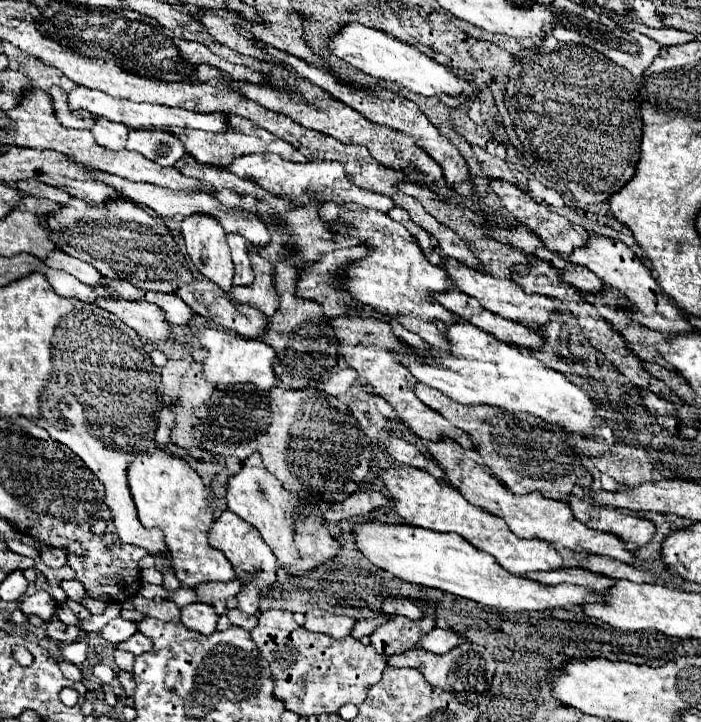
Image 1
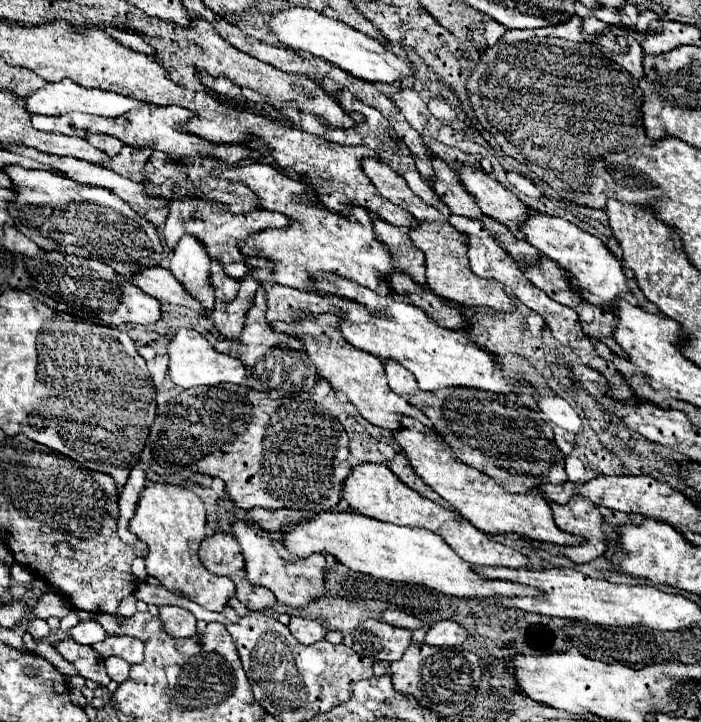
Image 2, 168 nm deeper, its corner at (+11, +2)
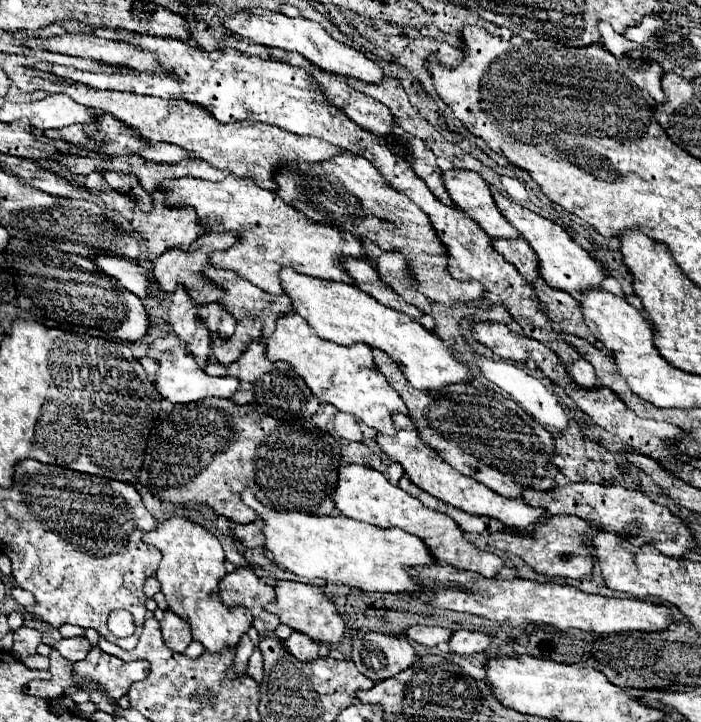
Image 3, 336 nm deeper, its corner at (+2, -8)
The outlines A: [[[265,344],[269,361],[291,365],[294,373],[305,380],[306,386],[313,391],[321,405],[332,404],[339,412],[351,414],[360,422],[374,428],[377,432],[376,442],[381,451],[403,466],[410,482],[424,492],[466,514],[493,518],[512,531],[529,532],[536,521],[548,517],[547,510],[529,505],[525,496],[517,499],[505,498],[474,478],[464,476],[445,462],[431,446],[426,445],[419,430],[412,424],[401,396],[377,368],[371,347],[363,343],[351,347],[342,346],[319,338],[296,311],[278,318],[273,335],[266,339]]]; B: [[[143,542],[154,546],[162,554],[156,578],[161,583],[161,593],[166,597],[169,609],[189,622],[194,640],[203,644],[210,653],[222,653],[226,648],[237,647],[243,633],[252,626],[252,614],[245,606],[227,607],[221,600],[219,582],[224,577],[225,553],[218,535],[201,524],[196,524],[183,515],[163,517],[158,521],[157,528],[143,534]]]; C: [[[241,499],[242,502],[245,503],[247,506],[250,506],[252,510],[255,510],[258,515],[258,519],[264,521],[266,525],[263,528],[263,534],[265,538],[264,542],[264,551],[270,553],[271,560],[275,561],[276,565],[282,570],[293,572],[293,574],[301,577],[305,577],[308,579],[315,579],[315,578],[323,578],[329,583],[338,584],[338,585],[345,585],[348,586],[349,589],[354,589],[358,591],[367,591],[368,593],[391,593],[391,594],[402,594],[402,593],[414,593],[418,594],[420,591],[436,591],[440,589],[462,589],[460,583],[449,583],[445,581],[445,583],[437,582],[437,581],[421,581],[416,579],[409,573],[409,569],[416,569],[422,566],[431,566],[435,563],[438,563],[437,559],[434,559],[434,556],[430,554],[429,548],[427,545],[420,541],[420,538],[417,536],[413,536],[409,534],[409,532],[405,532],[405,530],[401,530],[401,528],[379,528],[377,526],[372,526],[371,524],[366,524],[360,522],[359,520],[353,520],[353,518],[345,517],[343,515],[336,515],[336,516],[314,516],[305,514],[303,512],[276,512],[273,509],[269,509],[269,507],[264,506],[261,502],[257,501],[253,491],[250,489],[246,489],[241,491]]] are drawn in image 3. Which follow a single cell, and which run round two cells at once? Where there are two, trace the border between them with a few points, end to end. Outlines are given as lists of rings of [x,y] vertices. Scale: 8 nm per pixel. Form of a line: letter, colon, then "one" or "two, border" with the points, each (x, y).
A: two, border (407, 415), (399, 411), (395, 412), (391, 416), (394, 432), (392, 434), (377, 433)
B: one
C: one

